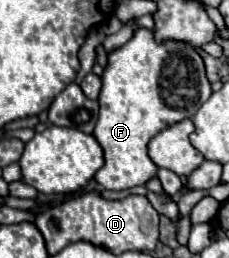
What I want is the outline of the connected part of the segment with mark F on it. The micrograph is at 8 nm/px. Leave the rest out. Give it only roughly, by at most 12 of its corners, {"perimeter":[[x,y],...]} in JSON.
{"perimeter":[[150,30],[108,56],[96,182],[158,174],[150,138],[210,94],[204,62]]}

